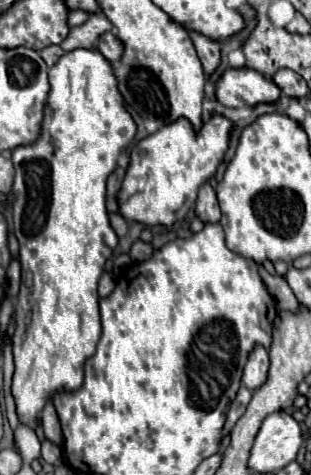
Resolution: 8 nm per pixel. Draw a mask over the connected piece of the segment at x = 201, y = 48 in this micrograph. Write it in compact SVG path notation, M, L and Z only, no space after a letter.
M188 31L192 41L194 41L194 47L196 47L196 53L200 57L200 63L204 67L206 73L212 73L218 63L220 63L220 43L198 33L198 31Z

